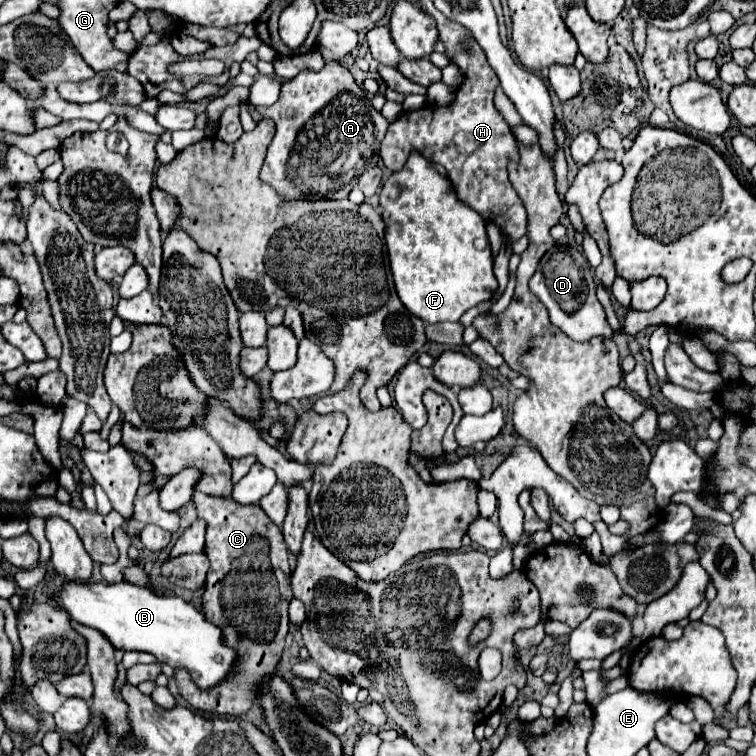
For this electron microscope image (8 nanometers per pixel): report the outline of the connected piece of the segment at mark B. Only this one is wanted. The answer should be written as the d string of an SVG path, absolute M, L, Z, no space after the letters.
M65 581L53 595L51 605L63 609L71 615L73 621L85 627L93 627L101 631L115 649L121 651L145 651L157 657L159 663L167 663L171 667L185 667L189 669L195 685L199 689L209 689L221 683L229 673L235 653L221 643L221 631L213 623L209 623L201 611L197 611L191 603L183 601L175 595L157 595L147 587L131 585L131 583L83 583L83 581Z

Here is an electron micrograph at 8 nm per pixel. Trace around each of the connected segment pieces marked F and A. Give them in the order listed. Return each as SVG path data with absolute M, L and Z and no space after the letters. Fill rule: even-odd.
M417 153L409 157L409 163L399 173L393 173L381 189L381 207L385 213L385 241L393 271L393 281L401 303L425 323L459 321L459 317L485 301L491 301L499 283L493 275L493 255L485 231L485 221L477 211L469 209L445 175L441 175L429 161Z
M325 61L321 71L305 69L297 77L285 81L281 85L279 101L271 107L257 107L257 111L265 119L273 119L277 125L275 139L271 141L267 149L265 163L261 167L261 179L275 187L275 191L283 199L343 199L349 195L349 191L355 187L357 177L361 171L365 171L367 165L375 165L379 161L379 145L387 119L371 109L371 103L367 107L367 93L355 83L353 75L341 61ZM343 155L343 163L335 163Z

